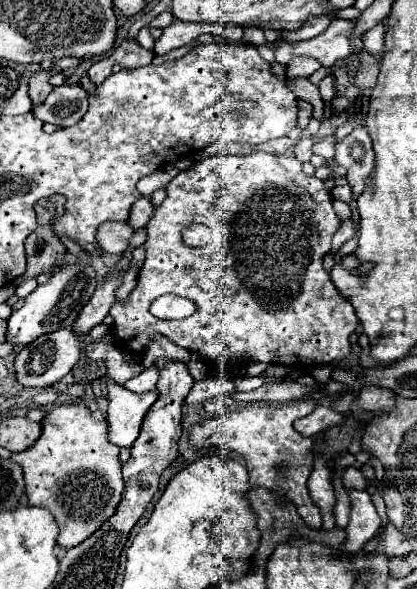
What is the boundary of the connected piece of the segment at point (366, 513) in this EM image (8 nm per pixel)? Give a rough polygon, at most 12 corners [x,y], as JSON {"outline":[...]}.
{"outline":[[350,490],[344,550],[362,550],[382,520],[368,492]]}

